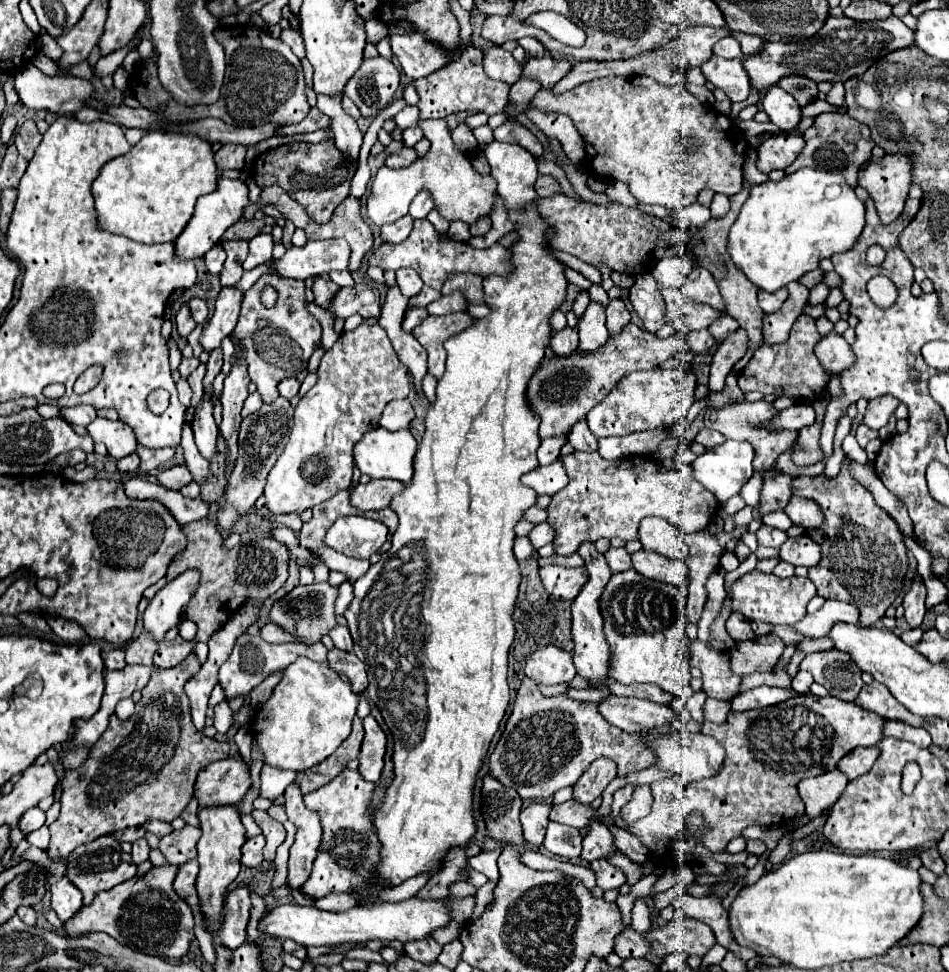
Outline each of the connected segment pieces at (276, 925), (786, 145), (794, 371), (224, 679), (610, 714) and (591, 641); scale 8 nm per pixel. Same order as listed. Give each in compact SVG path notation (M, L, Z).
M416 897L400 901L400 903L374 903L374 905L356 905L344 913L320 911L316 907L302 905L278 905L262 917L258 929L276 939L292 939L304 947L314 945L340 945L340 943L366 943L370 939L392 941L398 939L402 943L422 939L432 935L434 929L444 927L450 921L446 901L420 901Z
M778 133L768 137L760 147L758 147L758 169L762 173L772 173L776 169L786 169L802 151L804 139L798 133Z
M800 315L794 323L788 341L778 345L764 345L756 351L756 355L748 361L748 365L738 375L738 387L748 391L764 391L764 395L786 395L792 397L796 403L804 401L816 401L824 393L830 375L826 375L826 369L818 365L818 357L814 355L814 345L818 343L820 333L816 331L814 319L810 315Z
M242 635L238 637L232 655L228 657L228 661L220 667L220 685L226 691L226 697L234 697L234 695L246 695L250 693L256 685L260 685L260 681L264 677L268 677L274 671L286 669L296 657L306 655L314 661L326 661L328 649L324 647L324 643L314 643L314 645L302 645L302 643L282 643L282 645L270 645L266 643L262 637L258 635Z
M610 695L598 703L598 711L606 721L626 733L636 733L644 727L670 725L676 719L676 713L670 705L658 705L654 701L636 697Z
M582 543L578 553L586 561L588 569L588 581L580 589L578 597L572 601L572 641L574 641L574 665L580 677L586 677L590 681L606 681L608 679L608 661L610 661L610 651L608 643L602 633L602 617L598 613L598 597L604 589L604 585L610 581L612 571L604 559L602 553L594 549L594 543Z

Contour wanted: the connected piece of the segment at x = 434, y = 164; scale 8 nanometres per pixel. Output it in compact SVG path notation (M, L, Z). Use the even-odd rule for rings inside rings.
M406 105L400 113L394 117L397 126L401 129L411 127L419 127L424 131L424 137L432 143L428 155L424 159L416 159L410 167L406 169L388 169L388 167L380 167L372 187L370 187L370 195L366 199L366 213L368 219L382 227L388 223L398 221L400 217L404 217L408 213L408 207L412 203L412 199L416 197L416 193L420 189L428 189L436 201L436 209L448 219L448 221L466 221L466 223L474 223L478 221L482 215L490 213L492 201L494 201L494 193L496 193L496 183L490 175L478 175L474 171L474 167L470 165L468 155L458 153L454 149L454 141L450 137L450 131L446 127L444 119L428 119L422 121L418 117L418 107L416 105Z

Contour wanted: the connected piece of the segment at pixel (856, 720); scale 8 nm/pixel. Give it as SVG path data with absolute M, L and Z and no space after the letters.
M796 695L790 701L782 701L778 705L770 705L764 709L752 709L752 711L742 711L742 713L730 711L728 721L724 725L706 721L702 727L702 733L718 739L726 751L726 759L718 775L710 779L702 779L698 783L690 783L690 785L678 785L676 781L672 781L672 777L656 781L652 783L654 803L652 803L650 813L632 823L628 823L622 815L616 815L616 825L632 833L634 837L638 837L642 845L646 845L646 849L650 849L654 855L659 856L658 854L662 851L667 852L671 849L672 841L688 837L684 829L684 819L692 811L700 811L710 825L710 831L702 839L702 845L710 853L722 853L728 841L734 837L740 837L742 829L748 825L762 825L762 827L786 825L798 815L802 815L804 805L796 789L798 783L806 777L818 777L822 773L832 771L838 765L838 761L856 747L874 747L882 739L884 725L886 725L886 719L878 717L876 713L864 711L854 703L846 703L830 695L828 697Z

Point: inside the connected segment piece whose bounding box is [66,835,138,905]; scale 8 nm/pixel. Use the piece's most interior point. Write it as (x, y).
(99, 865)

